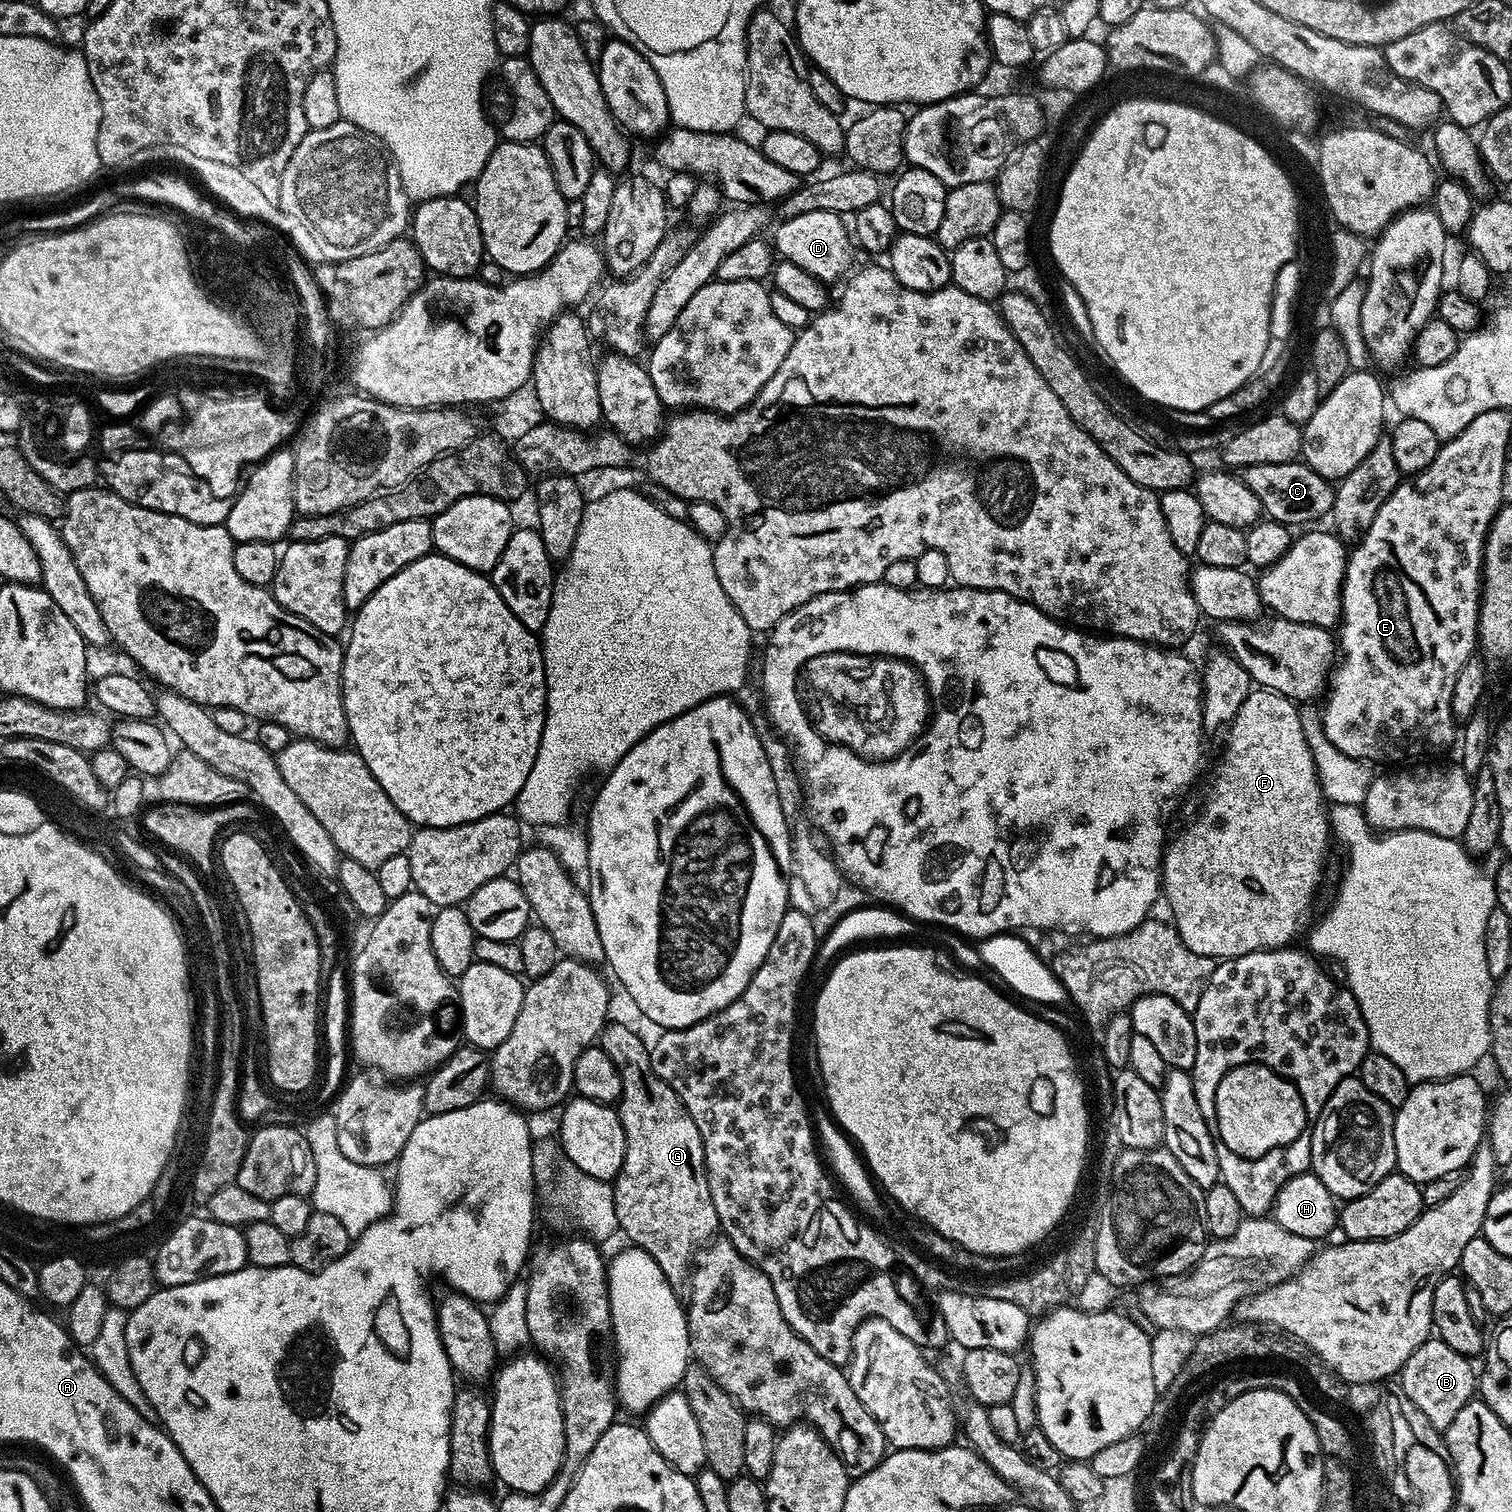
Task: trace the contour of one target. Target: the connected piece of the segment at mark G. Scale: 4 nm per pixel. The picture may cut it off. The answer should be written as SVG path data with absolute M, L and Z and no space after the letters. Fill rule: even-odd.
M605 1023L600 1031L598 1046L610 1054L610 1062L618 1066L618 1078L622 1078L622 1094L618 1101L618 1111L622 1130L626 1138L626 1154L622 1158L620 1172L612 1184L612 1197L616 1222L621 1233L629 1236L631 1243L641 1248L666 1274L673 1286L680 1286L690 1275L690 1265L698 1249L709 1243L717 1235L720 1223L710 1198L710 1186L704 1169L704 1151L698 1126L678 1098L678 1094L658 1074L654 1074L652 1054L649 1045L632 1028L624 1024Z

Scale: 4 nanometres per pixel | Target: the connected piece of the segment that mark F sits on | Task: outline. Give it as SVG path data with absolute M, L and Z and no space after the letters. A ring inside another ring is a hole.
M1257 687L1248 693L1246 702L1232 719L1228 741L1224 744L1224 753L1220 756L1220 765L1212 776L1212 785L1208 788L1208 801L1204 804L1204 813L1185 830L1181 836L1167 841L1162 861L1162 896L1168 899L1168 908L1172 911L1171 923L1176 933L1186 942L1194 954L1210 956L1217 961L1232 960L1242 954L1263 952L1265 948L1283 948L1291 945L1300 932L1300 927L1308 920L1312 912L1312 899L1316 896L1316 887L1324 876L1324 859L1328 856L1328 836L1330 840L1330 821L1323 790L1320 788L1318 774L1311 757L1310 747L1302 730L1301 709L1297 701L1268 688Z

